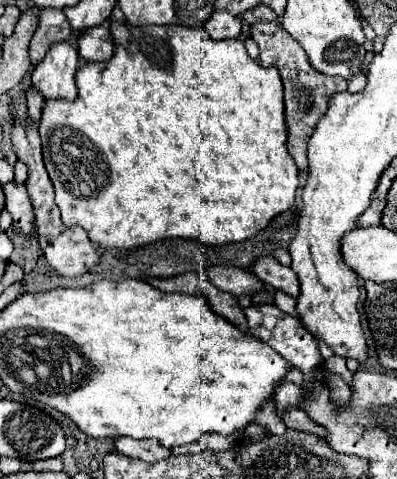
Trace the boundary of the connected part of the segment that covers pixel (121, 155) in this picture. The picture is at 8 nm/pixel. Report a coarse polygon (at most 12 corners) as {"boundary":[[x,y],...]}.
{"boundary":[[129,26],[47,100],[63,224],[235,244],[293,208],[283,84]]}

